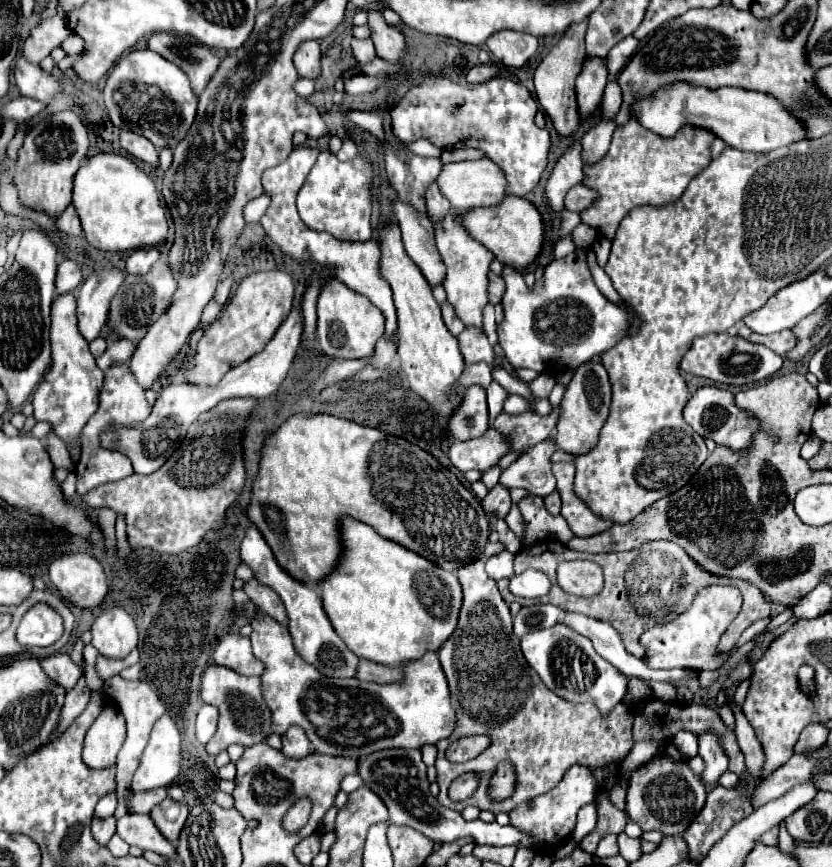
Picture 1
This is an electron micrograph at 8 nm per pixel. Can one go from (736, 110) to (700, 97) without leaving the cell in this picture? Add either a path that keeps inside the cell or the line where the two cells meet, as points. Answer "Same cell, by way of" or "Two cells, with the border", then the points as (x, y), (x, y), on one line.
Same cell, by way of (718, 107)

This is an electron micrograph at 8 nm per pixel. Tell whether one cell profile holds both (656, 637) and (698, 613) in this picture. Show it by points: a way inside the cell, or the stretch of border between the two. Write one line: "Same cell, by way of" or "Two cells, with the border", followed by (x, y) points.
Same cell, by way of (660, 634), (674, 644)

